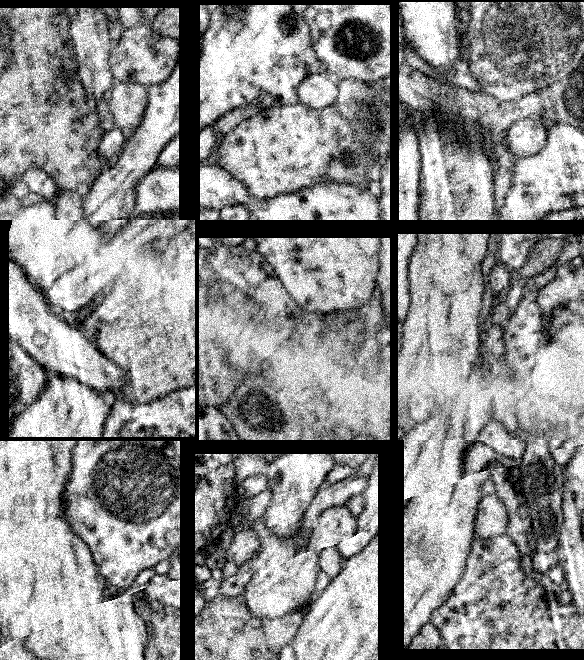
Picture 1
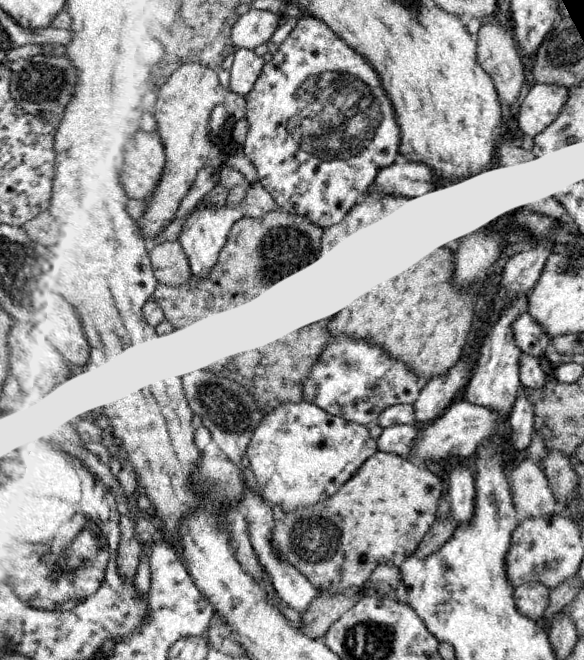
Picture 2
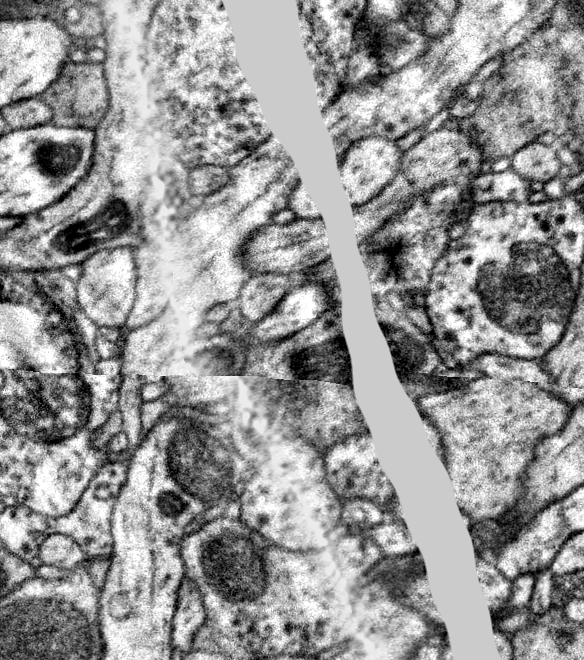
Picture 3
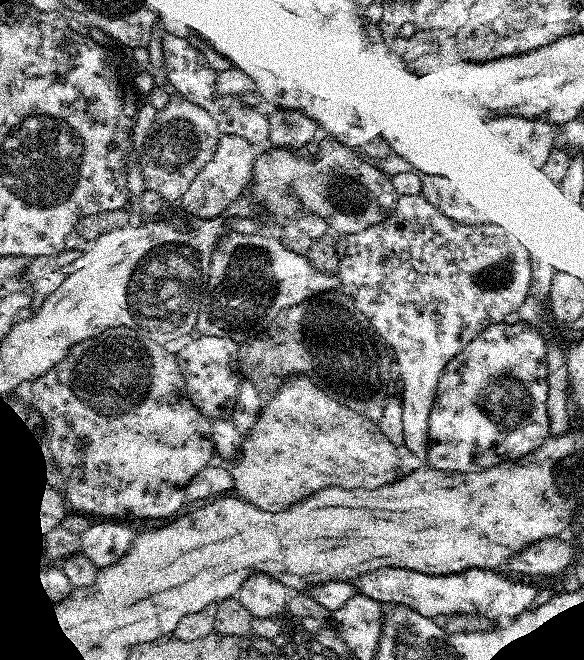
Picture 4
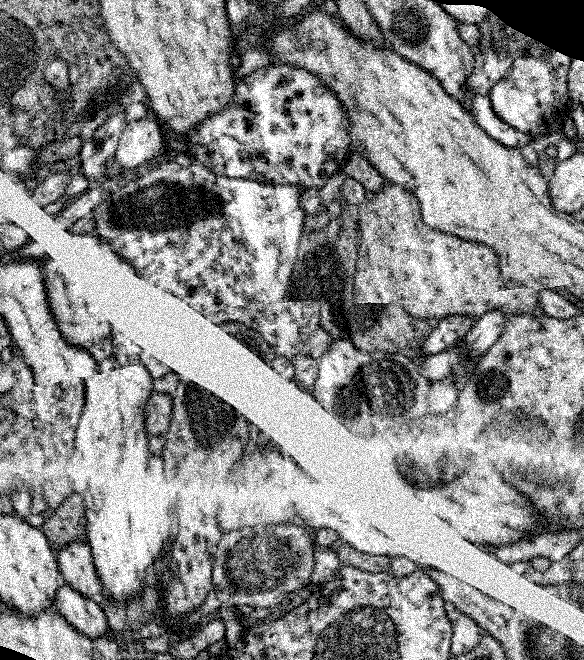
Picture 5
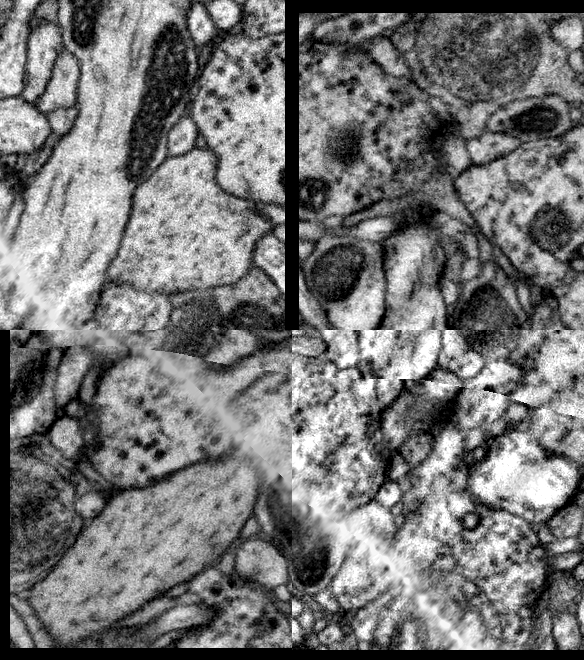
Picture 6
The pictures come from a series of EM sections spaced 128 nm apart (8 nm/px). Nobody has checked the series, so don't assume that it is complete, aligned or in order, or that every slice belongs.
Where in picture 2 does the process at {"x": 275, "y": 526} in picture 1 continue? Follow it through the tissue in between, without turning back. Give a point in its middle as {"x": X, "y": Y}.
{"x": 205, "y": 232}

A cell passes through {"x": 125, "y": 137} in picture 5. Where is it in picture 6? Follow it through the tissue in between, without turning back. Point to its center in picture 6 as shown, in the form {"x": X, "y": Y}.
{"x": 260, "y": 561}

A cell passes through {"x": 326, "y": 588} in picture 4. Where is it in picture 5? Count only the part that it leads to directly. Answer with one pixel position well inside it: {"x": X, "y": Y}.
{"x": 497, "y": 130}

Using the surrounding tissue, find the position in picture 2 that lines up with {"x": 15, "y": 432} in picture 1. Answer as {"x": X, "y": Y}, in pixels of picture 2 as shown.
{"x": 483, "y": 92}

